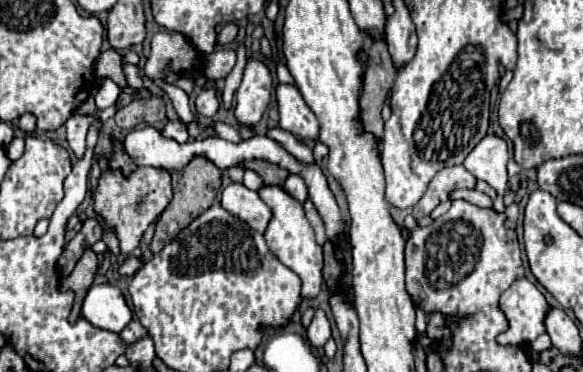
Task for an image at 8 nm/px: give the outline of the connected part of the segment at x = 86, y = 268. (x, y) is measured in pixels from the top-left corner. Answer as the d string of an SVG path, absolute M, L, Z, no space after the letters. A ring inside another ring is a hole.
M85 250L81 260L77 262L75 270L71 272L71 276L61 280L61 290L73 290L75 292L75 304L73 304L73 310L71 310L71 316L69 316L71 322L79 320L83 298L85 298L87 290L91 288L95 274L97 274L97 256L95 256L95 252Z

